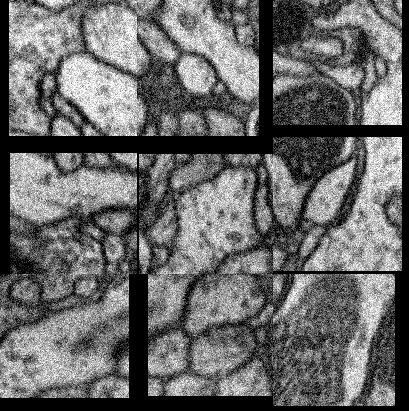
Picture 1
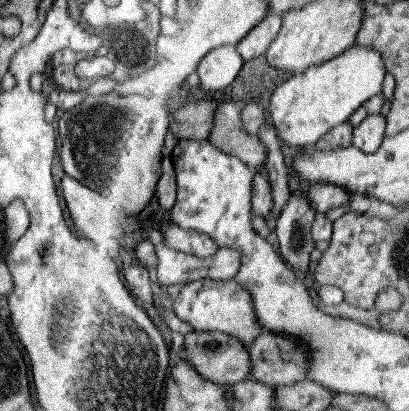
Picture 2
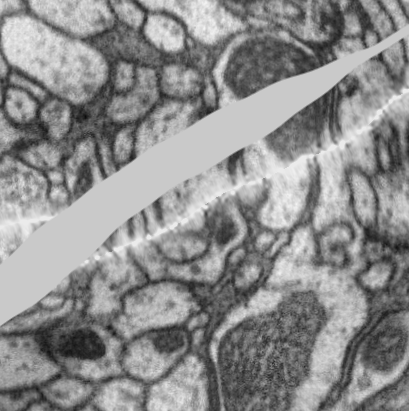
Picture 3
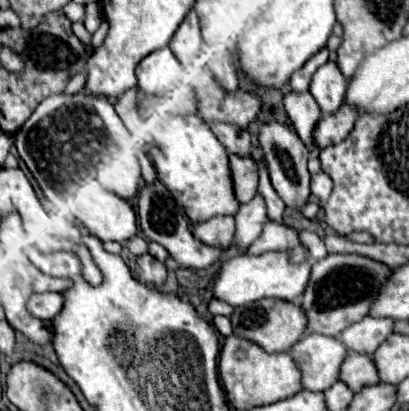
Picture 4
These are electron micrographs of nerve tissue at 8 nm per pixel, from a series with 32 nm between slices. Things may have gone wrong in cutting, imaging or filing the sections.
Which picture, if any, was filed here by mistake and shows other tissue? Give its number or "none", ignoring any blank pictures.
none

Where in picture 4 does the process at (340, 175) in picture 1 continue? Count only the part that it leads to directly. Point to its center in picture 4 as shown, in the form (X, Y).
(107, 216)

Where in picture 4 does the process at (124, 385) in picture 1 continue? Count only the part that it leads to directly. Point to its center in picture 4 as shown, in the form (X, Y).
(368, 334)

